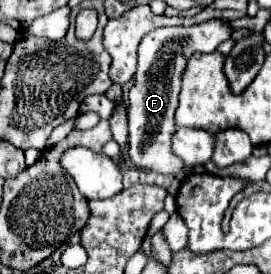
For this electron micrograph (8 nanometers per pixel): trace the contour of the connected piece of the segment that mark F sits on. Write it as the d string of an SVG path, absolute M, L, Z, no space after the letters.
M213 18L193 26L163 26L151 30L141 40L135 84L129 90L129 106L127 106L129 144L131 144L129 156L133 164L137 164L143 170L173 174L175 178L179 178L183 160L173 154L171 140L177 130L175 110L177 110L177 96L181 90L183 66L193 52L215 52L219 44L231 38L231 34L233 28L229 20Z

